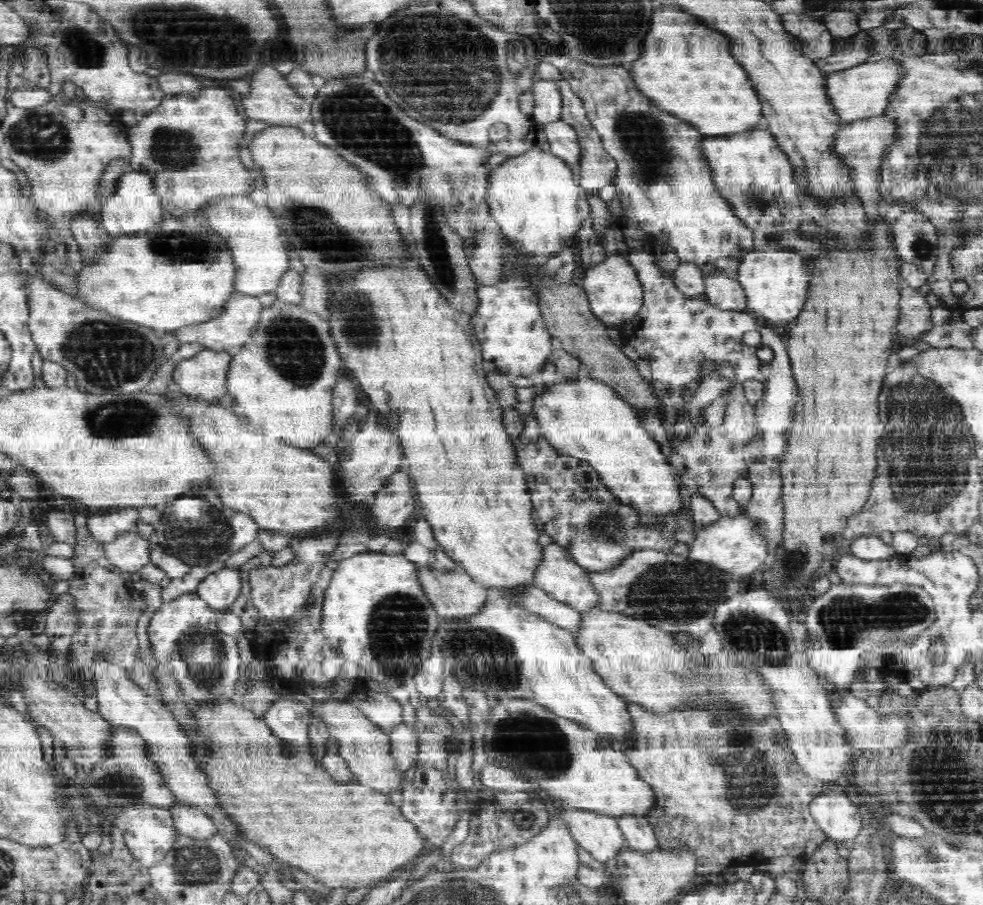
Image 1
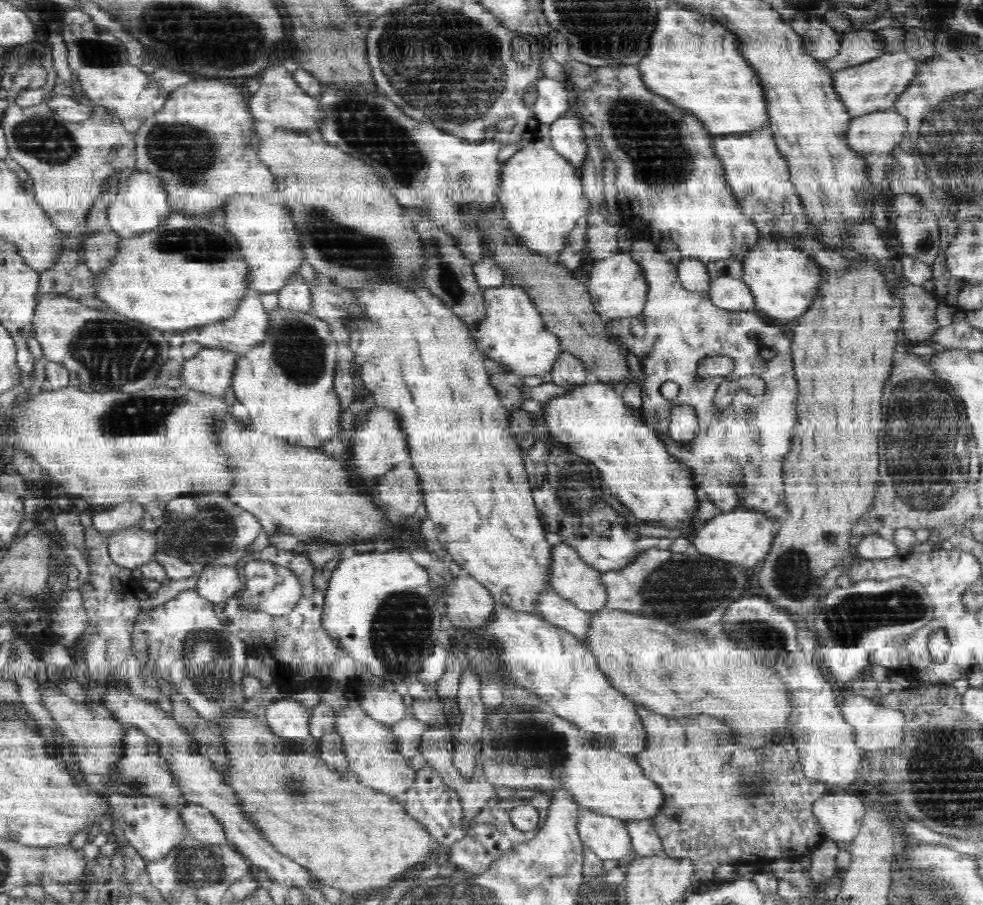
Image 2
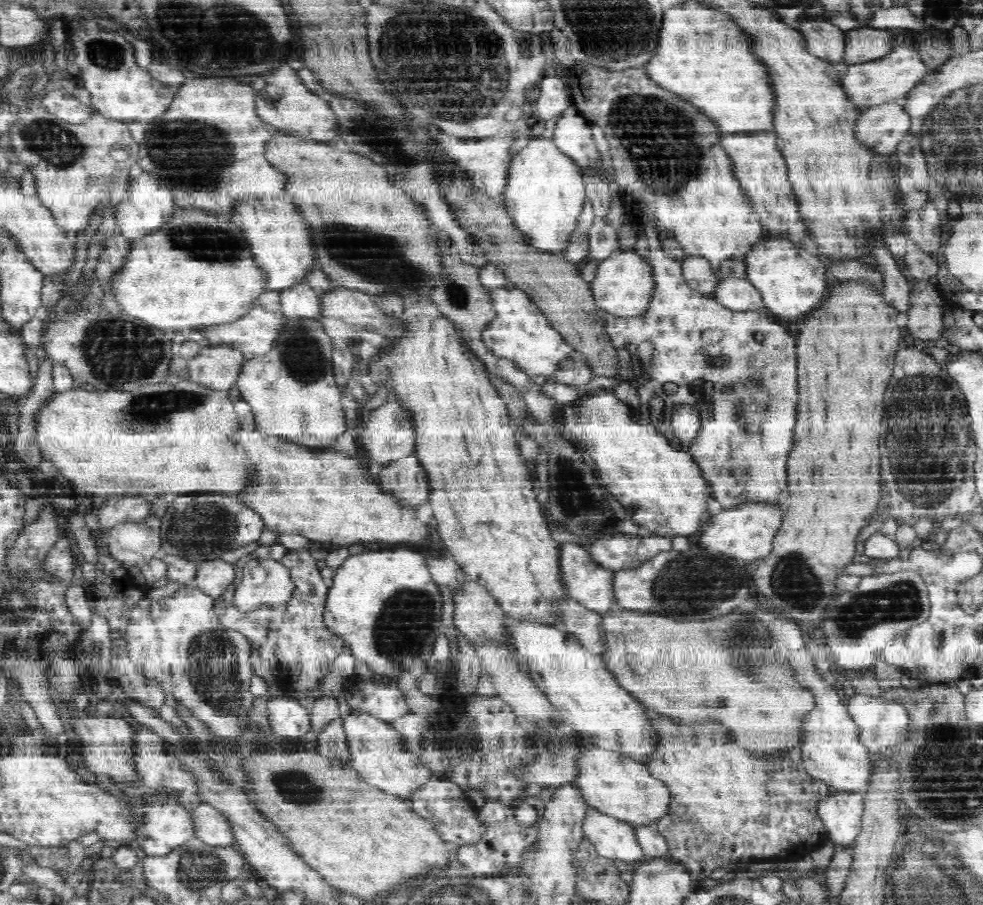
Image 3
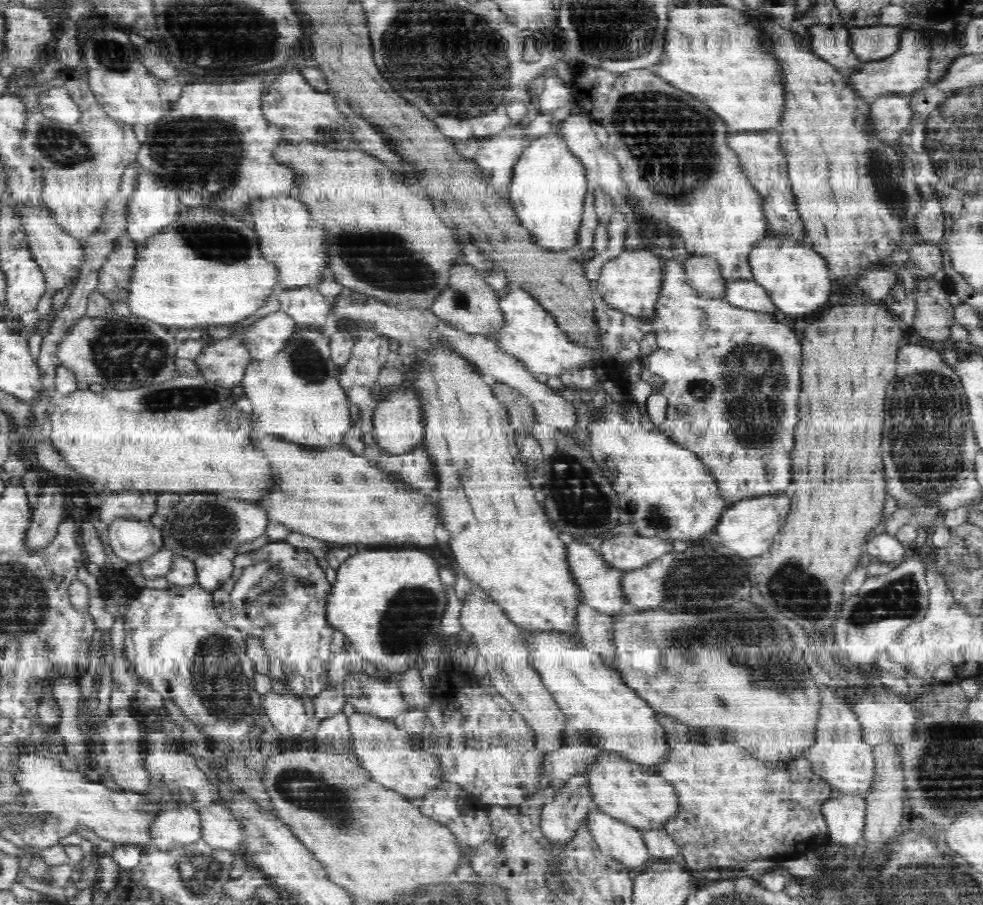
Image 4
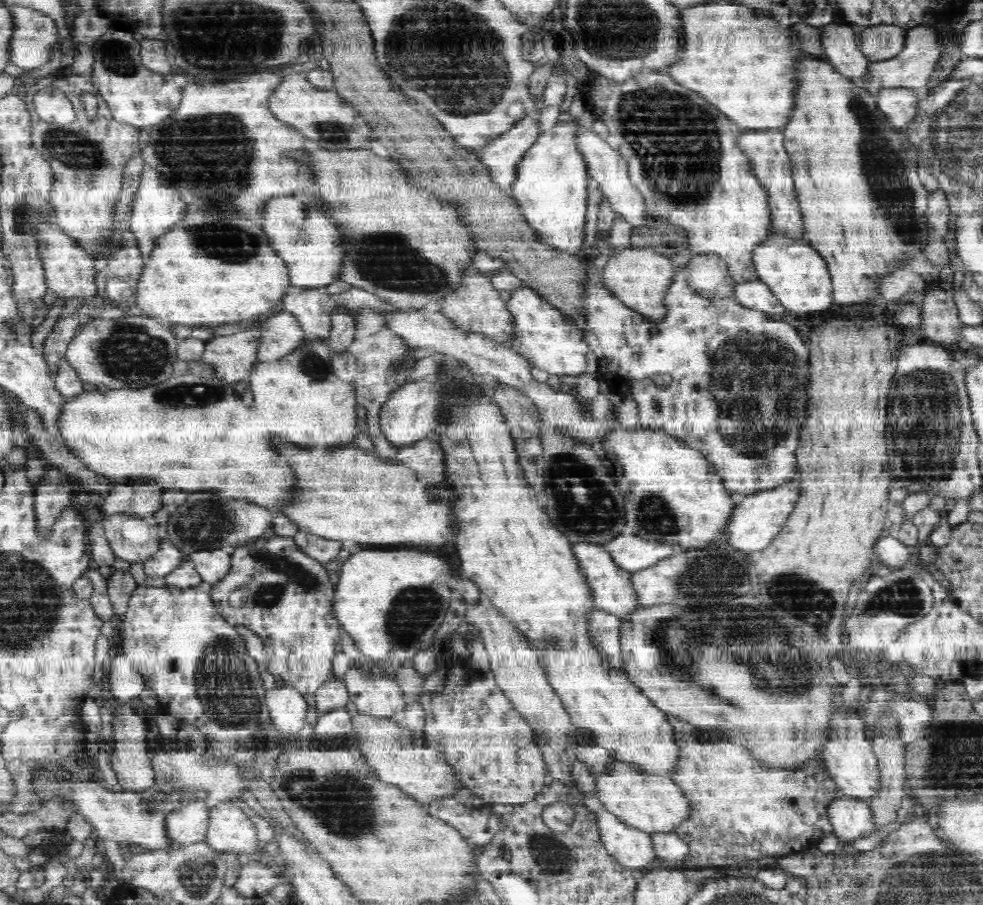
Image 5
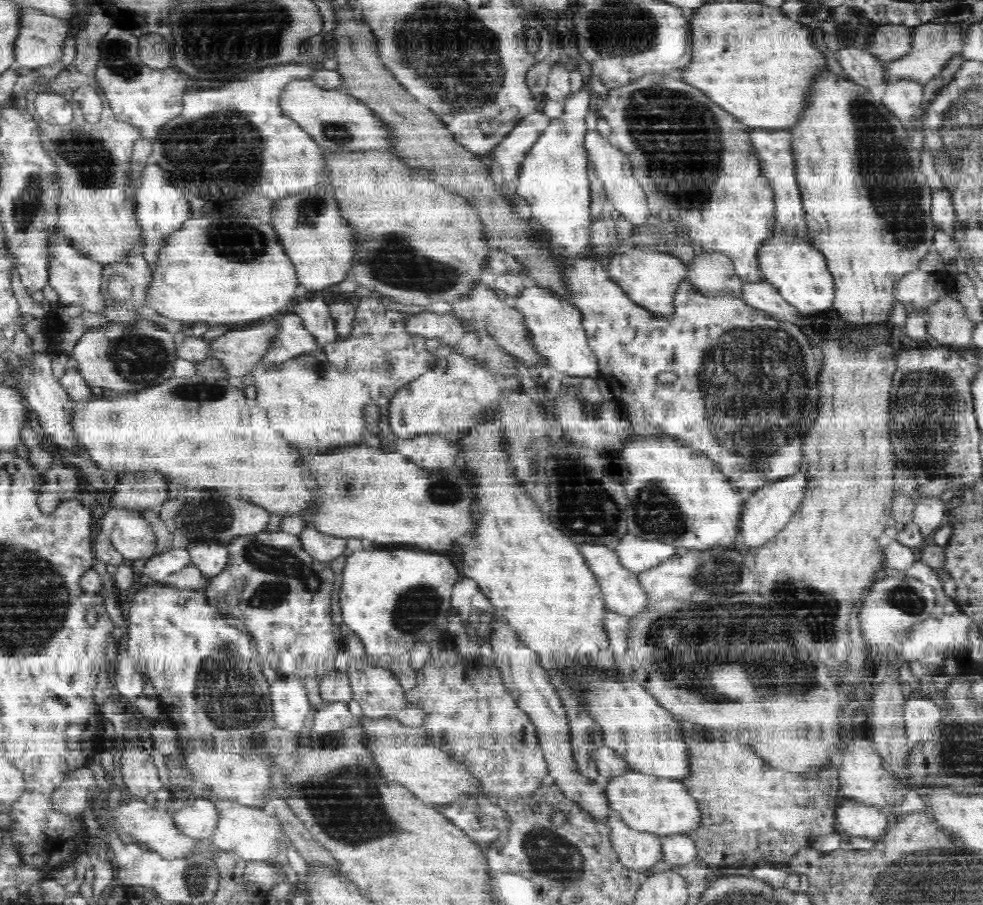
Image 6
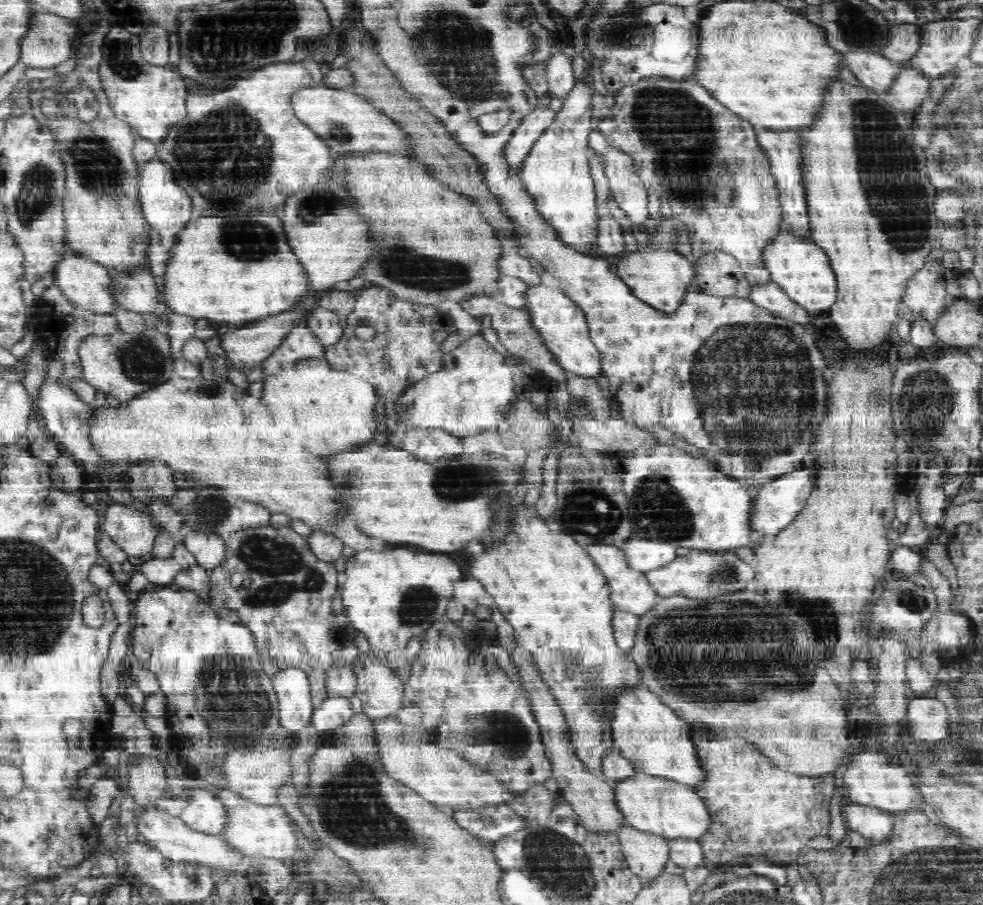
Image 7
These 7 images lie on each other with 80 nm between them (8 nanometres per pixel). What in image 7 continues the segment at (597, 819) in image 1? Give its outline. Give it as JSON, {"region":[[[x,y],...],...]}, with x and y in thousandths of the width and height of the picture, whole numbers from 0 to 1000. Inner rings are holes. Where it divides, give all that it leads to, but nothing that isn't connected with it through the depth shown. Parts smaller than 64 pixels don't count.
{"region":[[[640,912],[629,920],[635,935],[637,952],[656,977],[667,973],[677,965],[685,937],[682,927],[663,920],[654,920]]]}

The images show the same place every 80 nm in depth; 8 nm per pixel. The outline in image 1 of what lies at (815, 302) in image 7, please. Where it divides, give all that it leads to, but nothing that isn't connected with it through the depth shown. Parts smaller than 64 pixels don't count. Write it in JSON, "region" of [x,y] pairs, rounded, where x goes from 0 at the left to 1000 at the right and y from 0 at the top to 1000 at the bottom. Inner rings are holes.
{"region":[[[779,270],[773,276],[768,274],[767,278],[762,278],[755,286],[750,310],[758,317],[762,330],[762,345],[778,357],[781,354],[798,356],[798,354],[810,351],[822,331],[822,318],[826,312],[826,294],[816,281],[808,276],[787,274]]]}

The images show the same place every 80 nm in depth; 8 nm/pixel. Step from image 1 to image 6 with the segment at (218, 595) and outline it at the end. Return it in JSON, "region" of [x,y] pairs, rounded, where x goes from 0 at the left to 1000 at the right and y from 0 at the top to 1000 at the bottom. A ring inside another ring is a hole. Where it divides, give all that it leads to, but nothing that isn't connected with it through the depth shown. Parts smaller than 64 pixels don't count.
{"region":[[[192,597],[189,608],[199,624],[210,636],[220,636],[232,621],[232,607],[223,597]]]}

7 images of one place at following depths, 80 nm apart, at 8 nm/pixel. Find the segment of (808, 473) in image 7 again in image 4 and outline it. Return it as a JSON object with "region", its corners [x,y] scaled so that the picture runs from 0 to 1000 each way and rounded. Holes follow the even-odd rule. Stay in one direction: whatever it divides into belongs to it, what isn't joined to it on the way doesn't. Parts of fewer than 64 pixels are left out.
{"region":[[[806,540],[789,546],[775,546],[766,550],[757,550],[739,562],[727,590],[733,594],[733,601],[742,609],[766,617],[778,611],[785,601],[786,594],[793,588],[797,577],[805,565]]]}

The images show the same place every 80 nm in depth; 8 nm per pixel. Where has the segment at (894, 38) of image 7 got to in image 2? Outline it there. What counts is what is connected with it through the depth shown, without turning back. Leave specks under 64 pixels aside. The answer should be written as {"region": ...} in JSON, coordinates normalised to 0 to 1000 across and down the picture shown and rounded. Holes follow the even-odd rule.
{"region":[[[863,33],[856,40],[855,60],[839,67],[847,80],[897,62],[901,57],[901,44],[889,34]]]}

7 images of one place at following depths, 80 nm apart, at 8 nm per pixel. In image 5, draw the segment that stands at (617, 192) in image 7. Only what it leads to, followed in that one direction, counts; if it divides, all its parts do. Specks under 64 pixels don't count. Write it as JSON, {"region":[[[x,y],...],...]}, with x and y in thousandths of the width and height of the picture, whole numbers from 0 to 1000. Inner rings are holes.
{"region":[[[592,140],[591,150],[592,152],[588,152],[588,162],[591,164],[592,171],[596,175],[599,194],[608,201],[622,230],[632,236],[645,251],[663,245],[653,212],[639,194],[639,179],[635,177],[633,170],[627,164],[621,161],[616,154],[612,155],[606,146],[603,146],[602,141]]]}

